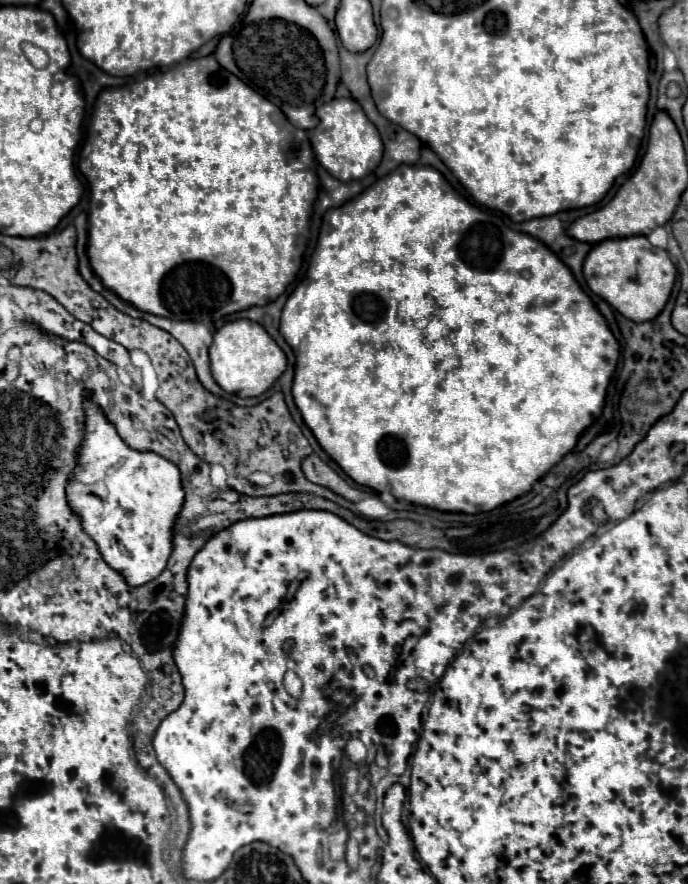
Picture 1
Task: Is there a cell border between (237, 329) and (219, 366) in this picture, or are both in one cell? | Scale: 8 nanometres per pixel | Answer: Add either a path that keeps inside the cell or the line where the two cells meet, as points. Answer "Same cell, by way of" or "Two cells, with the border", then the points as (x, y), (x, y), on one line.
Same cell, by way of (240, 350)

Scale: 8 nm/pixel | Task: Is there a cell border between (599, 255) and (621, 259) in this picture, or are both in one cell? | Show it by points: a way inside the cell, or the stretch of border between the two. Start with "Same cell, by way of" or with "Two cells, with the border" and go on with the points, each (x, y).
Same cell, by way of (610, 256)

